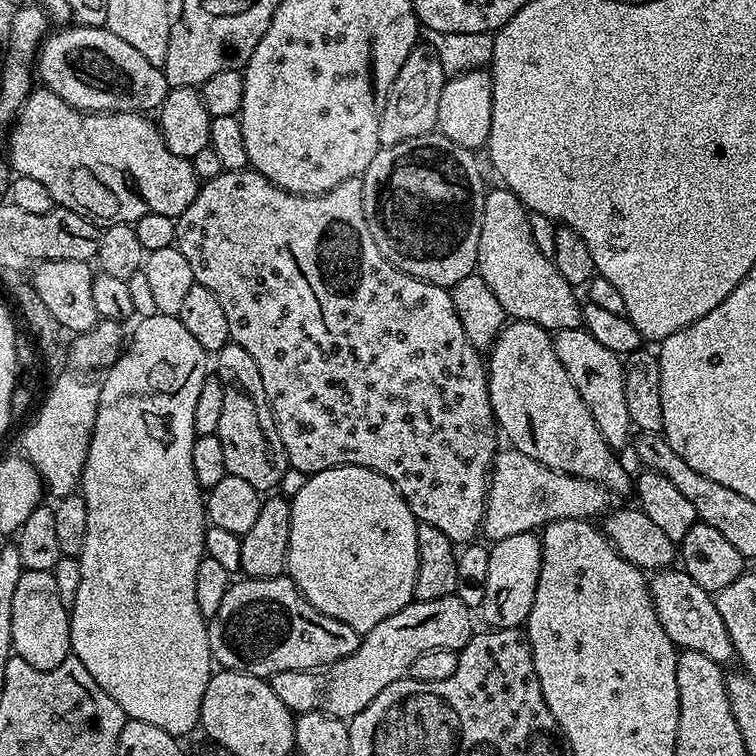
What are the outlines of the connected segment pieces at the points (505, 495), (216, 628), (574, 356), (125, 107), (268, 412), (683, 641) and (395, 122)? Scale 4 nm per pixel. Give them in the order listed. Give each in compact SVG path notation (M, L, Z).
M508 446L505 449L505 452L504 449L497 451L488 481L488 503L484 509L482 532L485 537L489 536L489 541L523 532L535 533L556 520L600 518L609 511L610 493L601 484L542 466L542 462L522 454L517 448Z
M285 574L275 576L274 578L240 578L240 581L229 583L226 590L226 598L222 598L222 606L218 606L218 614L214 614L207 621L208 641L210 642L210 650L212 651L213 661L221 669L229 672L245 672L251 676L263 676L271 678L274 674L278 674L282 670L310 670L311 668L325 668L326 665L332 664L336 660L346 658L350 654L354 654L354 650L358 650L362 636L361 633L355 632L350 626L346 626L346 622L336 620L332 616L322 614L311 604L310 601L300 593L300 588L291 576Z
M583 330L557 331L552 336L552 345L554 354L558 354L558 362L562 362L562 366L566 366L566 374L570 374L570 382L574 382L578 394L582 394L582 402L586 402L590 414L594 414L594 422L602 438L606 438L613 450L621 450L627 444L629 447L628 432L633 431L633 426L630 410L626 410L624 365L621 357L606 350L606 346L598 342L598 338Z
M72 26L61 27L64 28L61 32L53 31L40 46L34 68L43 87L82 112L148 114L151 108L159 109L170 89L163 71L149 57L138 54L130 42L122 42L107 27L68 27Z
M229 342L222 346L220 352L215 353L214 376L222 386L222 418L218 418L216 437L222 442L222 455L226 458L228 475L250 482L250 486L257 488L261 494L279 489L280 480L290 465L286 458L284 443L278 434L272 407L266 398L266 390L262 390L262 374L258 374L258 362L254 362L254 358L250 358L250 353L242 350L242 346Z
M680 568L663 569L649 581L649 592L659 624L672 643L679 649L705 653L708 658L721 666L735 659L733 643L722 623L713 595L702 590L688 574Z
M417 46L406 58L398 78L390 86L380 115L378 138L381 148L389 148L410 138L429 135L436 128L438 118L438 98L442 98L442 86L446 75L442 63L428 46Z

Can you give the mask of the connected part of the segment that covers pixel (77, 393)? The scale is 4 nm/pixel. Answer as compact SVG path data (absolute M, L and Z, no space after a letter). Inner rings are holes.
M75 371L64 372L52 384L52 389L48 392L48 397L44 400L44 405L40 408L40 413L36 416L36 421L24 432L24 452L29 464L40 473L41 481L53 492L53 497L71 496L79 489L80 475L86 462L86 454L90 446L92 431L96 425L96 415L98 414L98 402L100 401L100 384L91 384L87 380L87 375L77 374Z

